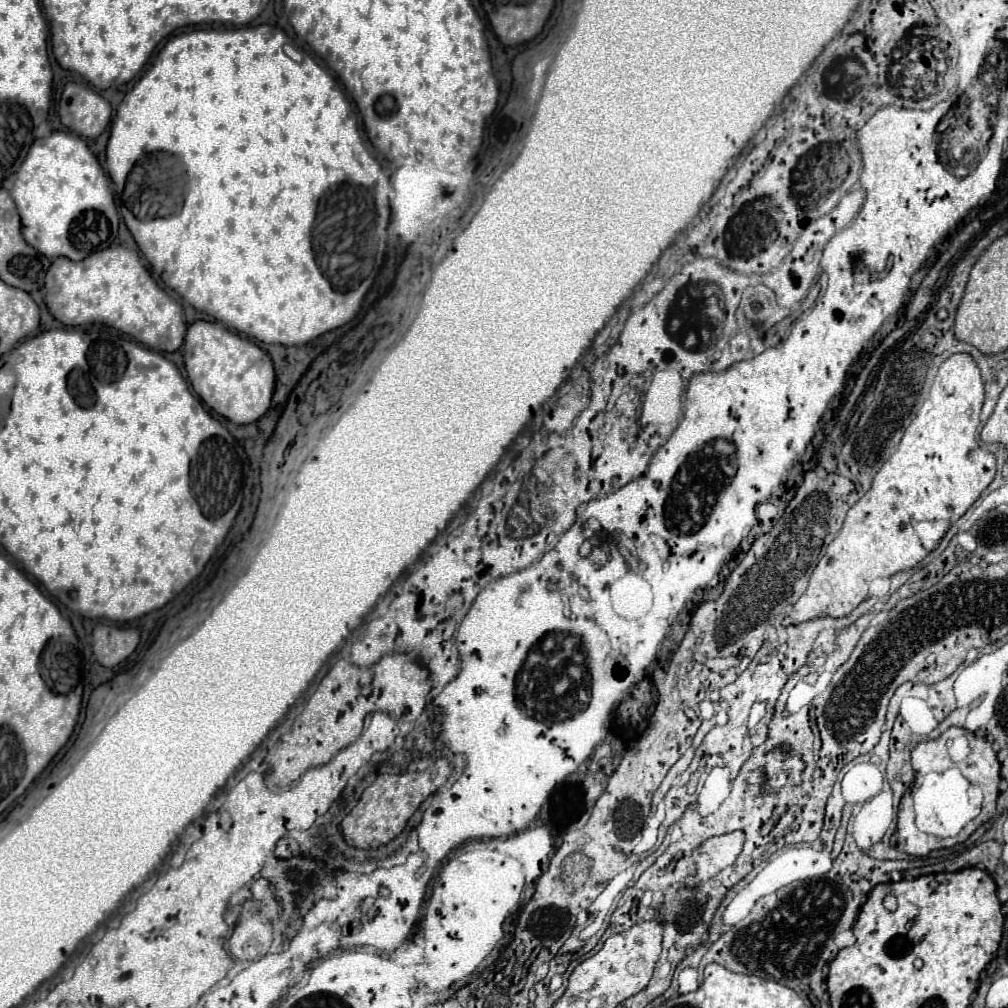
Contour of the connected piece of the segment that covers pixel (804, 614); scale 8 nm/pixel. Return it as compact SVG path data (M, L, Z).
M964 353L948 357L938 369L930 397L924 401L922 409L904 431L896 453L880 467L870 491L848 511L840 535L828 545L826 555L818 561L808 589L794 603L792 613L782 621L784 627L800 625L818 617L848 617L862 601L868 599L868 585L872 579L892 577L900 571L914 569L928 555L914 531L918 521L944 519L948 523L956 523L968 511L968 507L980 497L980 493L992 483L996 475L994 455L984 453L978 445L978 417L982 401L984 383L974 359Z

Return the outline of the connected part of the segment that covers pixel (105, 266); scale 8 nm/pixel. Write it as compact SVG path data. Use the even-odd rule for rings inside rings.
M126 247L102 249L82 261L70 261L66 257L56 259L46 273L46 291L46 305L62 325L78 327L94 321L104 323L162 353L174 353L184 343L186 321L182 317L182 307L158 287L154 277L140 263L138 253Z

